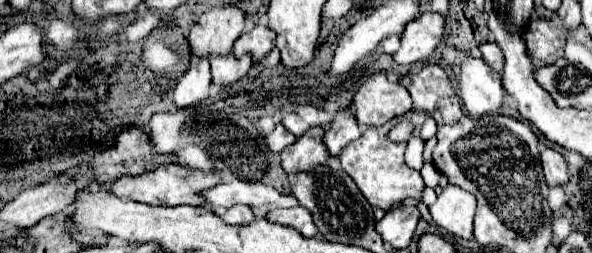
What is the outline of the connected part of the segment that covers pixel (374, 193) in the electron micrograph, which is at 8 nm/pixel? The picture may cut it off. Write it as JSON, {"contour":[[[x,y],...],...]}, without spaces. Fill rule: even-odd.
{"contour":[[[412,108],[408,113],[388,121],[382,127],[378,127],[378,129],[366,129],[358,141],[352,141],[340,153],[342,169],[354,179],[354,183],[358,185],[358,189],[362,191],[362,195],[368,199],[368,203],[372,207],[380,207],[384,211],[388,211],[396,203],[402,203],[408,197],[420,201],[422,199],[422,191],[426,187],[424,181],[422,181],[422,177],[420,177],[420,173],[414,171],[414,169],[410,169],[404,163],[406,143],[390,143],[388,137],[386,137],[388,131],[390,131],[390,127],[404,119],[414,121],[414,136],[419,136],[420,127],[422,127],[422,123],[426,119],[426,113],[416,111],[416,109]]]}

